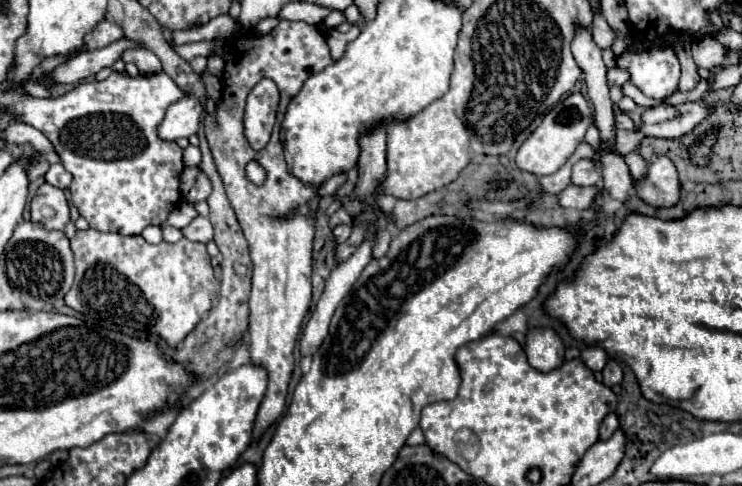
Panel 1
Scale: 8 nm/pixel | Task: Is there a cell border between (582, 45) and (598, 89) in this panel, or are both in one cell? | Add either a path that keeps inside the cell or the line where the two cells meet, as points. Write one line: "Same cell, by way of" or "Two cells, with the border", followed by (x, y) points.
Same cell, by way of (590, 66)

